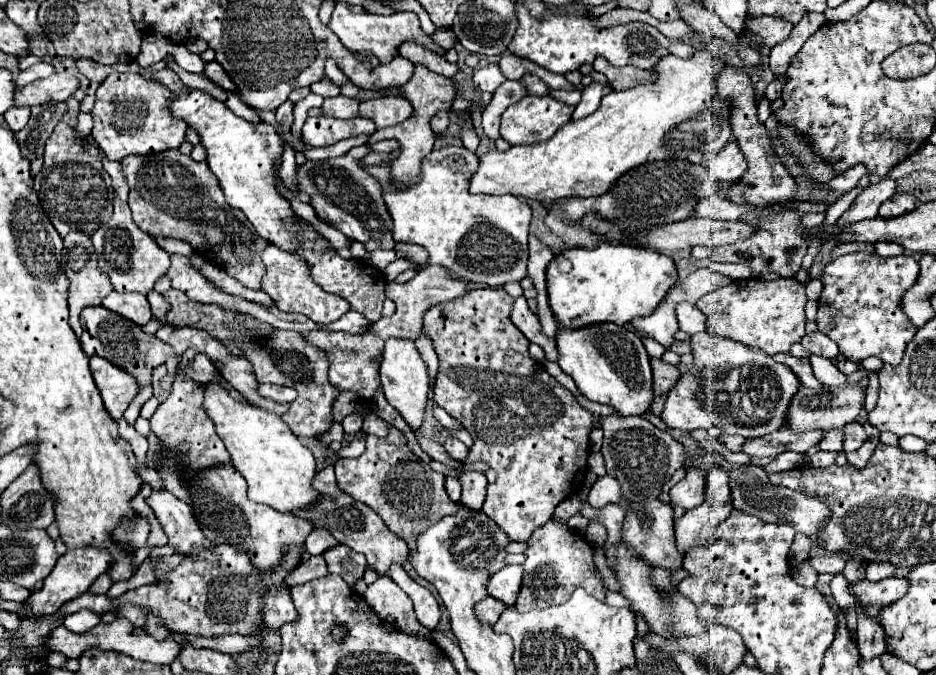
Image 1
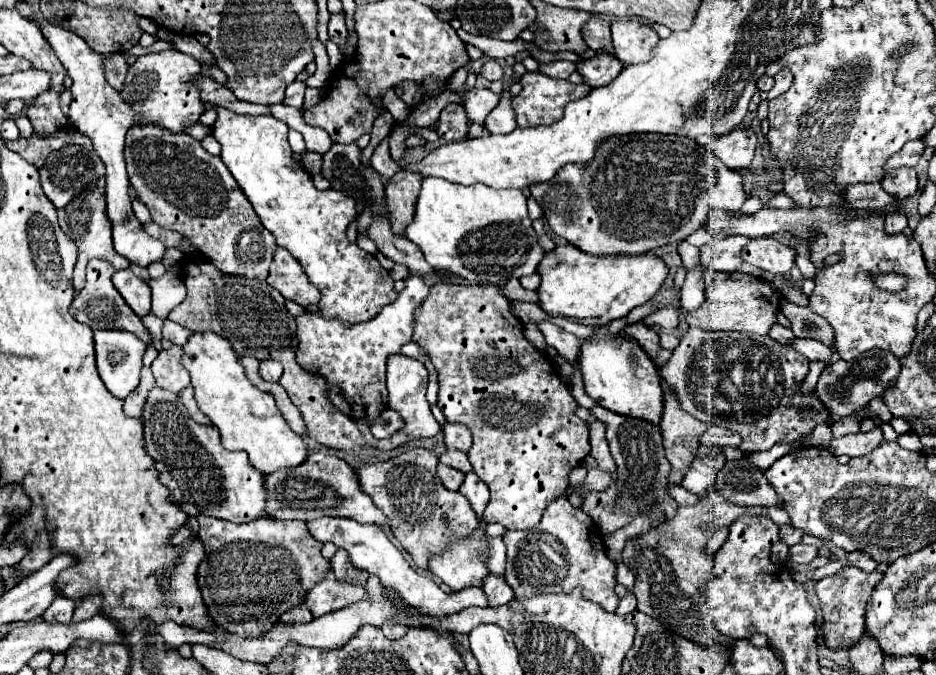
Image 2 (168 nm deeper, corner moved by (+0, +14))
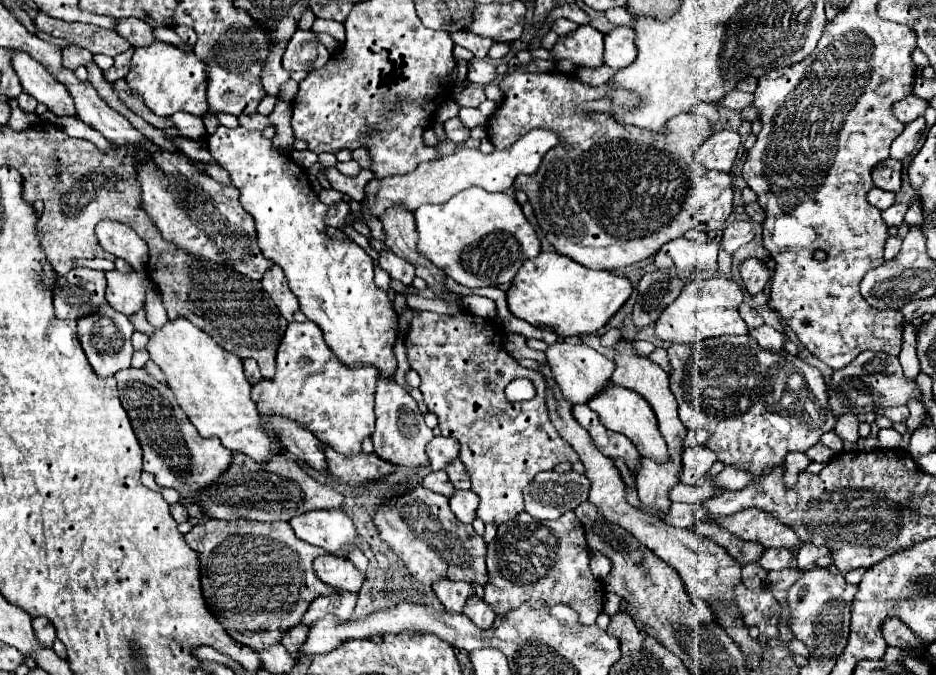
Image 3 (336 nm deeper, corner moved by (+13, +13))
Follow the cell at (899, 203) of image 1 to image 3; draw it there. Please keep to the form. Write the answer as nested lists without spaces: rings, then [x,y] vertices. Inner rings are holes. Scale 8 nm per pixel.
[[[892,158],[884,160],[872,170],[874,186],[888,190],[888,192],[898,192],[902,184],[902,162],[894,162]]]

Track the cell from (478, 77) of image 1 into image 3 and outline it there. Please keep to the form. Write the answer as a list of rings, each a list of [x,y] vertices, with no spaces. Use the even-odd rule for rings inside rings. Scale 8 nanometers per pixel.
[[[474,58],[470,62],[470,68],[468,68],[468,80],[472,84],[486,86],[486,84],[490,84],[490,82],[496,80],[496,68],[490,62],[482,60],[482,58]]]

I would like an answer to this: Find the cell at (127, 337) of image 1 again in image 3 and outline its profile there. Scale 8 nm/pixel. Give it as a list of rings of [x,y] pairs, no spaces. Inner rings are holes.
[[[74,268],[66,278],[56,280],[54,310],[58,318],[80,320],[108,306],[104,298],[106,278],[102,270]]]

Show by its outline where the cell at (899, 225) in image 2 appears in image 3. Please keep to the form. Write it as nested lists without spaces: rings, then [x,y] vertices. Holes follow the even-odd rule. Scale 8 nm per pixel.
[[[894,204],[882,212],[882,220],[886,226],[900,226],[904,222],[904,214],[910,204]]]

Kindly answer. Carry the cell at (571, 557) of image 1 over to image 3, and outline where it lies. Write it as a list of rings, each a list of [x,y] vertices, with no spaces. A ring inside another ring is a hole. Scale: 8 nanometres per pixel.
[[[522,512],[514,520],[504,522],[498,526],[496,538],[488,544],[488,554],[486,554],[486,566],[488,566],[488,584],[484,600],[492,604],[496,614],[506,614],[506,610],[518,608],[522,602],[530,602],[534,606],[542,604],[566,604],[578,610],[580,622],[582,624],[594,624],[596,616],[604,608],[604,586],[590,574],[588,568],[588,544],[584,538],[584,528],[580,520],[572,514],[566,512],[558,520],[552,522],[538,522],[530,518],[530,514]]]

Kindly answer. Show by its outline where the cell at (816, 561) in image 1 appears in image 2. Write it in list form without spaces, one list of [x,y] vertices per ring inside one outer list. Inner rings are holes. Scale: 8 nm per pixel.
[[[797,543],[789,547],[789,559],[793,563],[811,563],[815,557],[817,557],[817,549],[805,543]]]

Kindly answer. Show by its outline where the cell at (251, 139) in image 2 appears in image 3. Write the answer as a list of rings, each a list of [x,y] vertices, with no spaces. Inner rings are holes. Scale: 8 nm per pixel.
[[[218,126],[214,134],[208,136],[208,150],[212,158],[230,174],[232,184],[240,190],[240,204],[256,222],[258,246],[262,254],[278,264],[290,284],[290,290],[300,300],[300,312],[316,322],[324,332],[326,344],[334,350],[340,362],[358,366],[358,364],[374,364],[384,374],[396,372],[396,358],[392,354],[392,346],[396,342],[396,320],[398,316],[392,310],[392,302],[384,290],[374,284],[372,258],[350,238],[336,240],[326,234],[326,214],[330,210],[318,194],[308,184],[308,176],[296,162],[290,162],[284,152],[274,148],[272,140],[262,136],[260,130],[246,130]]]

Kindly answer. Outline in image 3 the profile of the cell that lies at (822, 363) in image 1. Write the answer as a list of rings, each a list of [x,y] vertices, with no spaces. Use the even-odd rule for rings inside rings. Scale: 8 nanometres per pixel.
[[[760,326],[758,330],[750,330],[750,334],[764,346],[764,348],[770,348],[770,350],[784,350],[784,344],[786,344],[786,336],[770,326]]]

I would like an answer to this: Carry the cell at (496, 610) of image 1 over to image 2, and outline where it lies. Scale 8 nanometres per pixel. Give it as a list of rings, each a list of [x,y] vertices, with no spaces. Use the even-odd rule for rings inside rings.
[[[323,517],[323,519],[315,519],[307,523],[307,529],[311,531],[311,535],[321,541],[321,543],[333,543],[341,549],[345,549],[349,553],[351,563],[357,569],[367,571],[369,575],[379,577],[381,585],[385,589],[395,591],[405,603],[417,607],[419,611],[427,613],[429,617],[447,617],[451,613],[459,613],[467,607],[487,607],[487,595],[483,593],[483,589],[479,587],[469,587],[457,593],[443,593],[437,583],[433,583],[431,579],[419,575],[417,571],[413,571],[409,567],[409,563],[405,561],[405,557],[401,555],[401,551],[385,537],[385,533],[381,531],[381,527],[377,525],[363,525],[359,521],[353,519],[341,519],[341,517]]]

